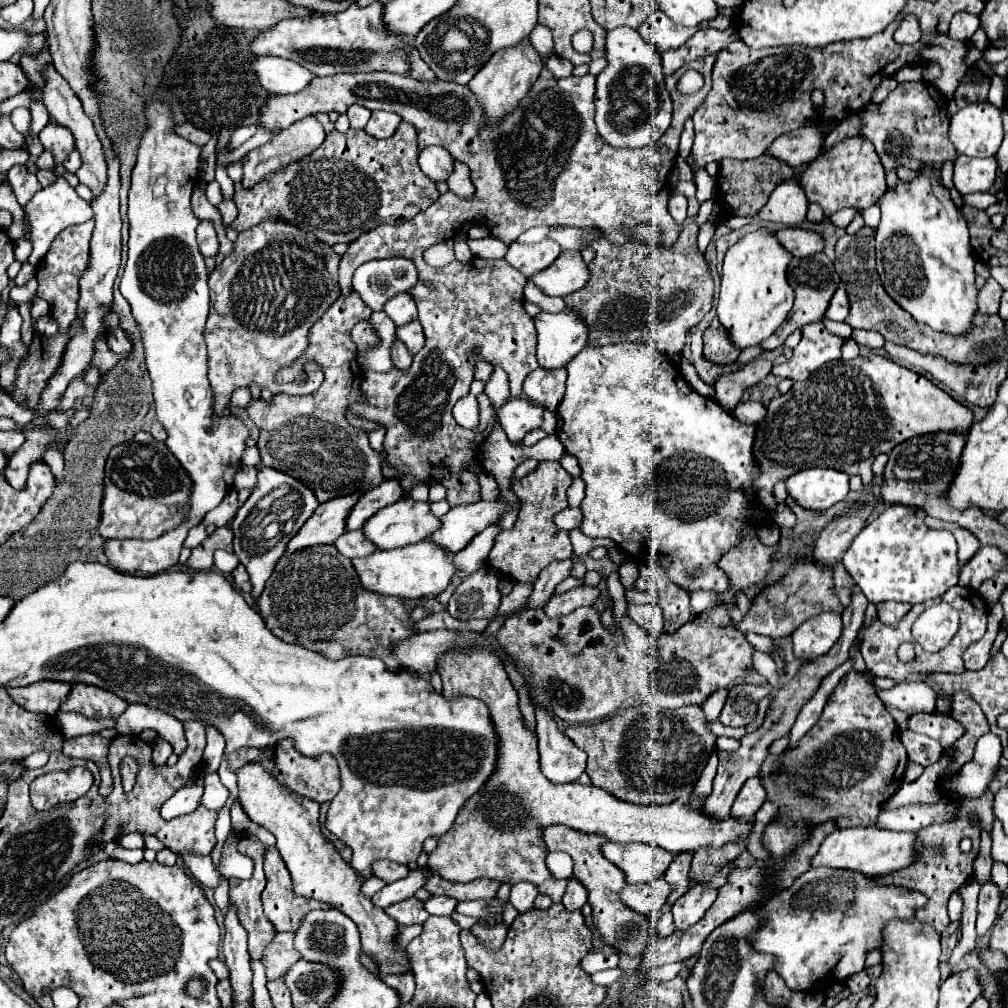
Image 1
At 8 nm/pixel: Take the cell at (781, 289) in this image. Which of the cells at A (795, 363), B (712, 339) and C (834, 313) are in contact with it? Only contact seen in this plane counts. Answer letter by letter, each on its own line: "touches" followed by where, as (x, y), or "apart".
A: apart
B: touches (728, 334)
C: apart

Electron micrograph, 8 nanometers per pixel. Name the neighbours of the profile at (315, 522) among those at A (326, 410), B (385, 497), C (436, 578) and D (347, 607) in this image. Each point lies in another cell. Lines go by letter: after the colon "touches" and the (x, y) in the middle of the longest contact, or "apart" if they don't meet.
A: touches (341, 496)
B: touches (351, 510)
C: apart
D: touches (309, 546)

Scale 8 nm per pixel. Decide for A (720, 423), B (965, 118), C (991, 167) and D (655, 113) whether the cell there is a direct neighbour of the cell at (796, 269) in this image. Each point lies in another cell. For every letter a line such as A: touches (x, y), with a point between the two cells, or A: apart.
A: apart
B: apart
C: apart
D: apart

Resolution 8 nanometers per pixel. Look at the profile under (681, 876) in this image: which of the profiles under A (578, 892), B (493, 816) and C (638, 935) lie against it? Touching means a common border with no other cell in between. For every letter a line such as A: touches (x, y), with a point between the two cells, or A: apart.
A: apart
B: touches (684, 851)
C: apart

